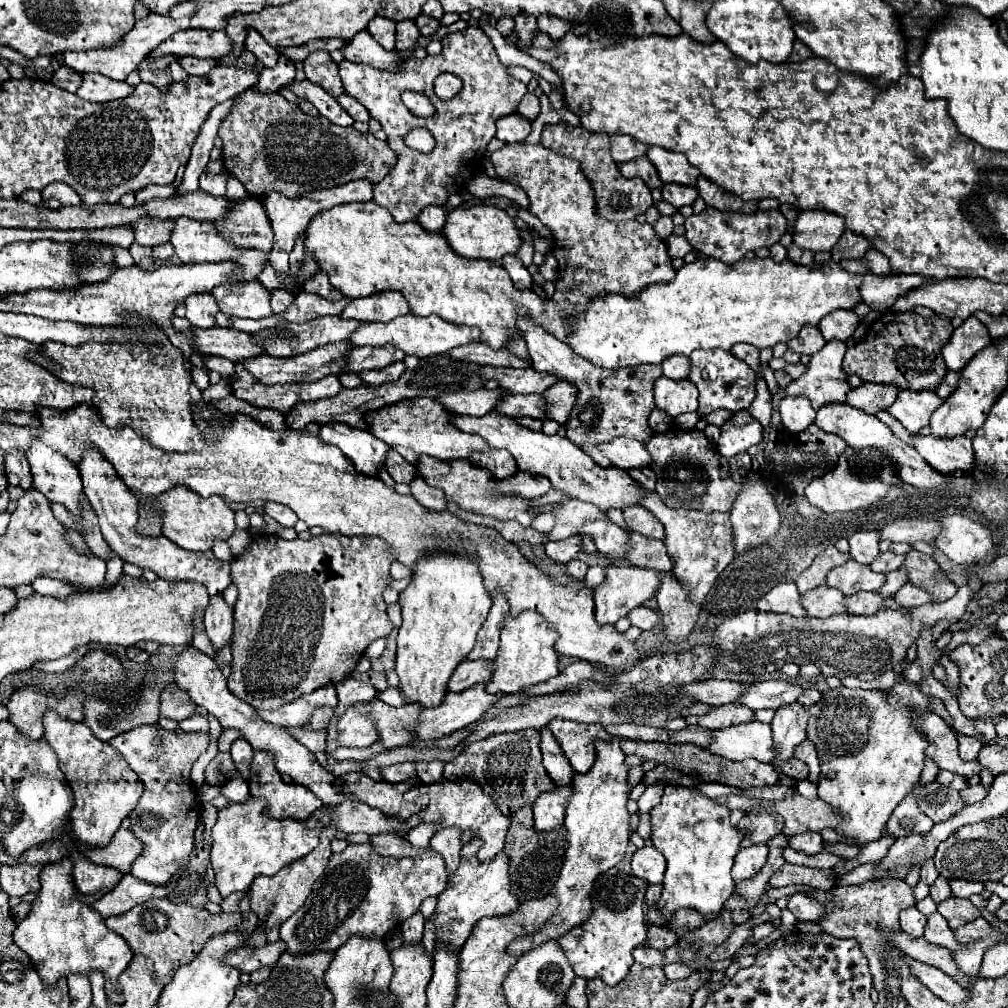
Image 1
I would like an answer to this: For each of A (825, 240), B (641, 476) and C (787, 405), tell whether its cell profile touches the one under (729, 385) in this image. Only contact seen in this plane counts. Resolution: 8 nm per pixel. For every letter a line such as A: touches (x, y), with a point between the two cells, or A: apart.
A: apart
B: apart
C: apart

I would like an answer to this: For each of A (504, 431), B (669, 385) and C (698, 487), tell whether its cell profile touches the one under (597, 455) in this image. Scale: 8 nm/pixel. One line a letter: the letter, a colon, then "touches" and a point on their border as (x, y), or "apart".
A: touches (600, 464)
B: apart
C: touches (649, 453)

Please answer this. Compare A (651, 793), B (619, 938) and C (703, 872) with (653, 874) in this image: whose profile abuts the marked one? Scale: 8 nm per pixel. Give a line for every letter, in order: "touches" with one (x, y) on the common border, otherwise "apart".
A: apart
B: touches (640, 878)
C: touches (665, 861)

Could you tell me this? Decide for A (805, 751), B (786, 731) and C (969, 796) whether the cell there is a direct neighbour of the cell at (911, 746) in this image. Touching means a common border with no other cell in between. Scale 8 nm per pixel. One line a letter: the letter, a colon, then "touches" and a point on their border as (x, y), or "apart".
A: touches (817, 757)
B: touches (808, 720)
C: apart

